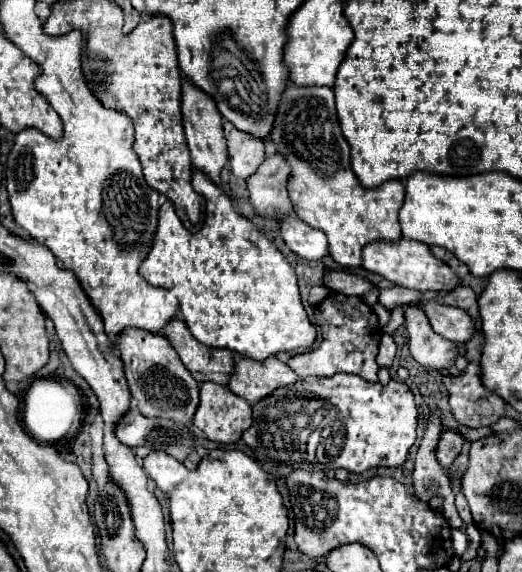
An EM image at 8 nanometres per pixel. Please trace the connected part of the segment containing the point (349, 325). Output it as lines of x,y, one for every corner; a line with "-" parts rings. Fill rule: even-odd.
330,294
326,300
322,300
314,316
318,320
322,342
316,350
306,354
296,354
288,358
288,366
300,376
334,376
338,372
344,374
358,374
370,382
378,380
378,342
382,336
382,330
378,328
378,318
374,310
356,296
342,296
342,294

